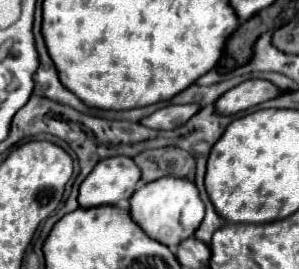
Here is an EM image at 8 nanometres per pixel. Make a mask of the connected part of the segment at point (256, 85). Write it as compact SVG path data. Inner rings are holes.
M245 80L239 86L227 90L217 102L217 114L237 114L251 106L257 106L269 98L275 98L279 90L267 80Z

